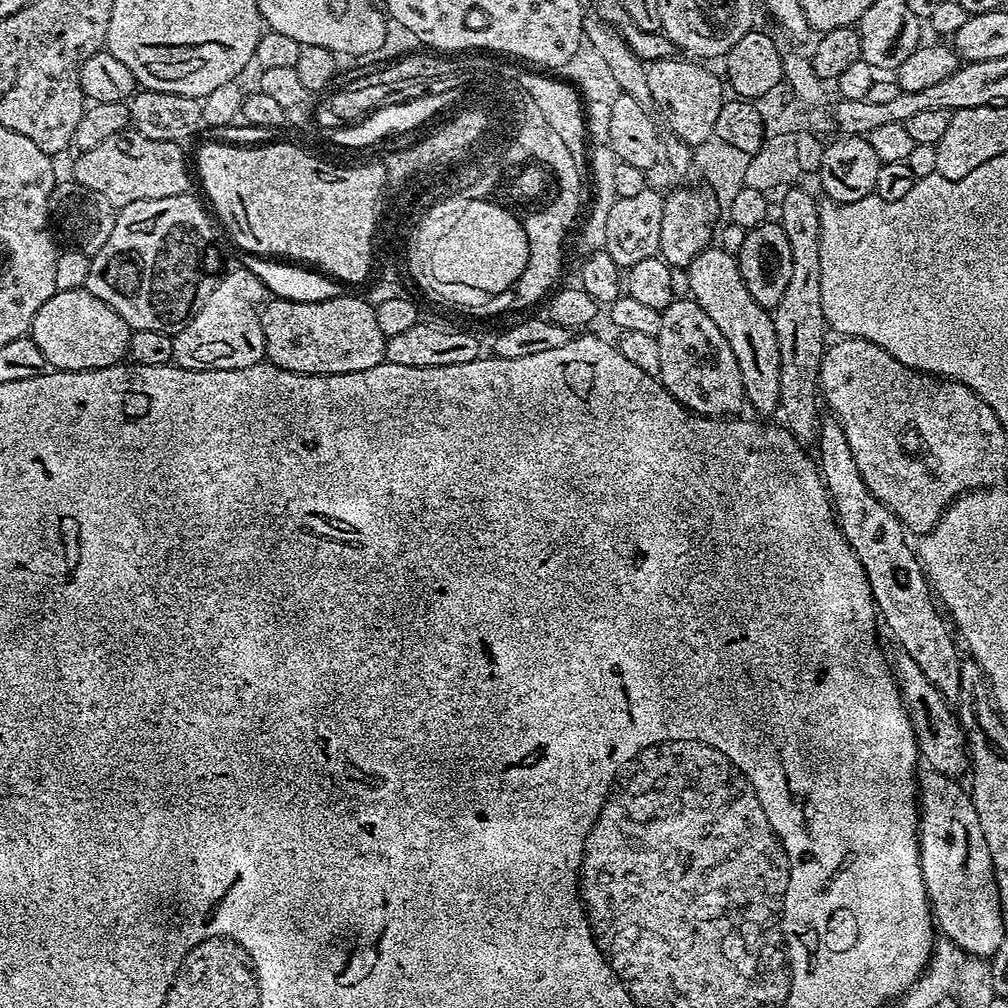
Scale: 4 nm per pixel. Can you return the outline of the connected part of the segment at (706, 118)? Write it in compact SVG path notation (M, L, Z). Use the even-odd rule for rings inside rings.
M669 58L651 61L646 68L651 107L660 111L665 126L669 128L667 131L689 146L710 139L715 133L718 110L722 110L726 99L726 88L721 77L719 80L710 69L703 66L708 67L688 58Z

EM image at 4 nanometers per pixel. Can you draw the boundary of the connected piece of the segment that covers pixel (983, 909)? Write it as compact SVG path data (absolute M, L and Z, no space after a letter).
M931 770L925 773L918 780L919 854L923 884L927 888L933 917L945 939L954 942L971 956L977 956L983 960L989 959L1006 938L1006 932L1004 932L1006 917L1001 912L1000 892L997 890L993 862L989 847L986 845L986 836L978 819L978 812L974 809L969 791L965 787L963 789L957 779Z

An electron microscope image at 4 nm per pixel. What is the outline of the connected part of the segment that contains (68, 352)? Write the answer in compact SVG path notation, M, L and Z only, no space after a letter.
M84 288L53 292L34 314L30 338L42 350L45 361L61 372L85 372L121 363L128 350L130 329L119 314Z

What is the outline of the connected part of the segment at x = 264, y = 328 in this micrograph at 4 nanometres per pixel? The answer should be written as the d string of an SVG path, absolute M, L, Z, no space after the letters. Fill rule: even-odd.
M343 294L328 301L298 302L277 298L269 299L264 312L259 313L260 334L264 337L264 355L277 368L287 372L299 372L301 376L329 376L358 370L370 370L384 360L386 338L378 330L376 310L359 295Z

